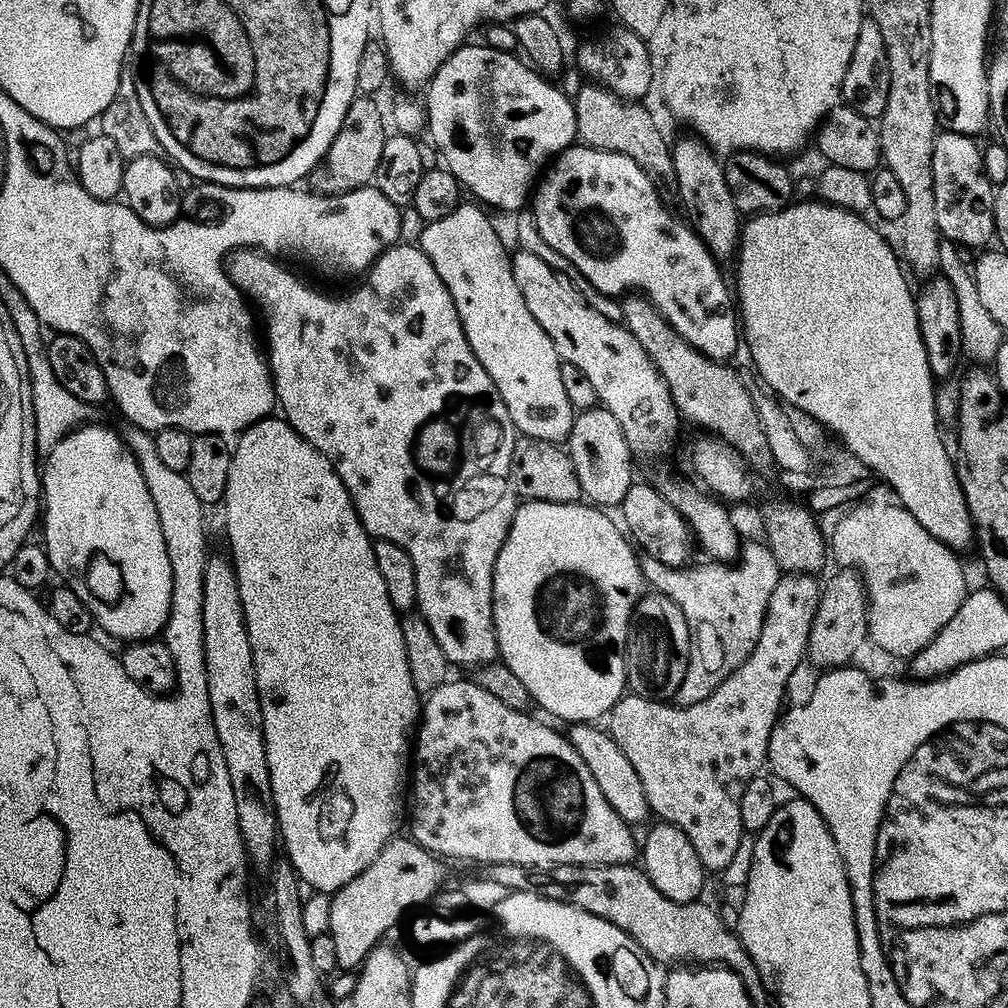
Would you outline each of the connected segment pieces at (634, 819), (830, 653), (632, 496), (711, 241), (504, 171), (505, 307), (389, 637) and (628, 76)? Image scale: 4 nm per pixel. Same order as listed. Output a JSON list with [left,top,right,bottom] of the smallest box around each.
[[567,722,649,826],[808,570,868,670],[618,482,694,568],[671,135,742,262],[426,42,577,213],[418,202,574,444],[222,418,422,894],[576,26,654,101]]

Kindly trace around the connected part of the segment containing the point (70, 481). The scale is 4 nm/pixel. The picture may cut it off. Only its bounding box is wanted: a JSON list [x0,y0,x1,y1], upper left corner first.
[42,422,172,642]

